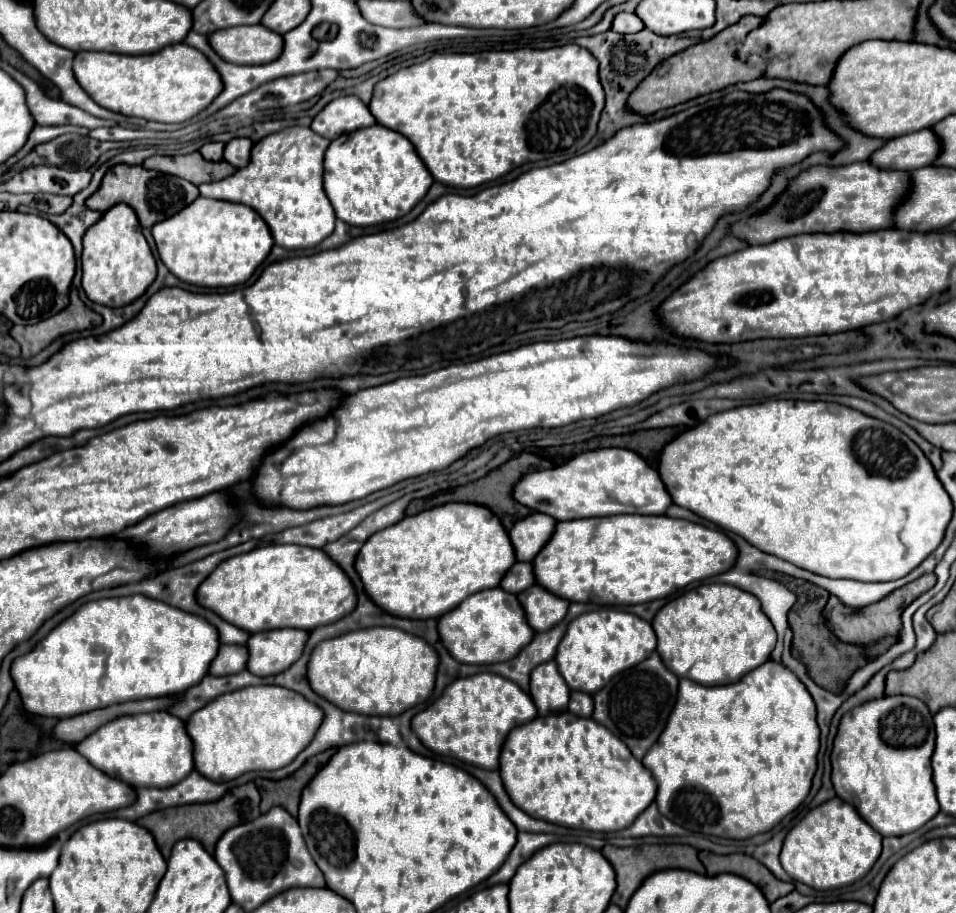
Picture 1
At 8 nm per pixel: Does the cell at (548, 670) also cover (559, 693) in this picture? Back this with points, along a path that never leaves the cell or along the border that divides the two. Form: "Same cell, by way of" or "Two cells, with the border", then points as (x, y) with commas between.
Same cell, by way of (558, 684)

